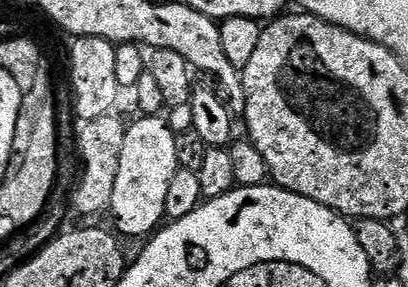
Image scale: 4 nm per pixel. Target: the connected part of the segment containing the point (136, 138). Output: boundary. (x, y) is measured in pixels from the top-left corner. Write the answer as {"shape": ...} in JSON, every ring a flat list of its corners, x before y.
{"shape":[[143,115,139,119,135,124,131,123,124,134,124,150,120,150,120,170,116,170,109,211,114,212,118,219,117,231,123,237,146,238,163,223,168,185,179,166,176,158,176,133,169,123,161,115]]}

